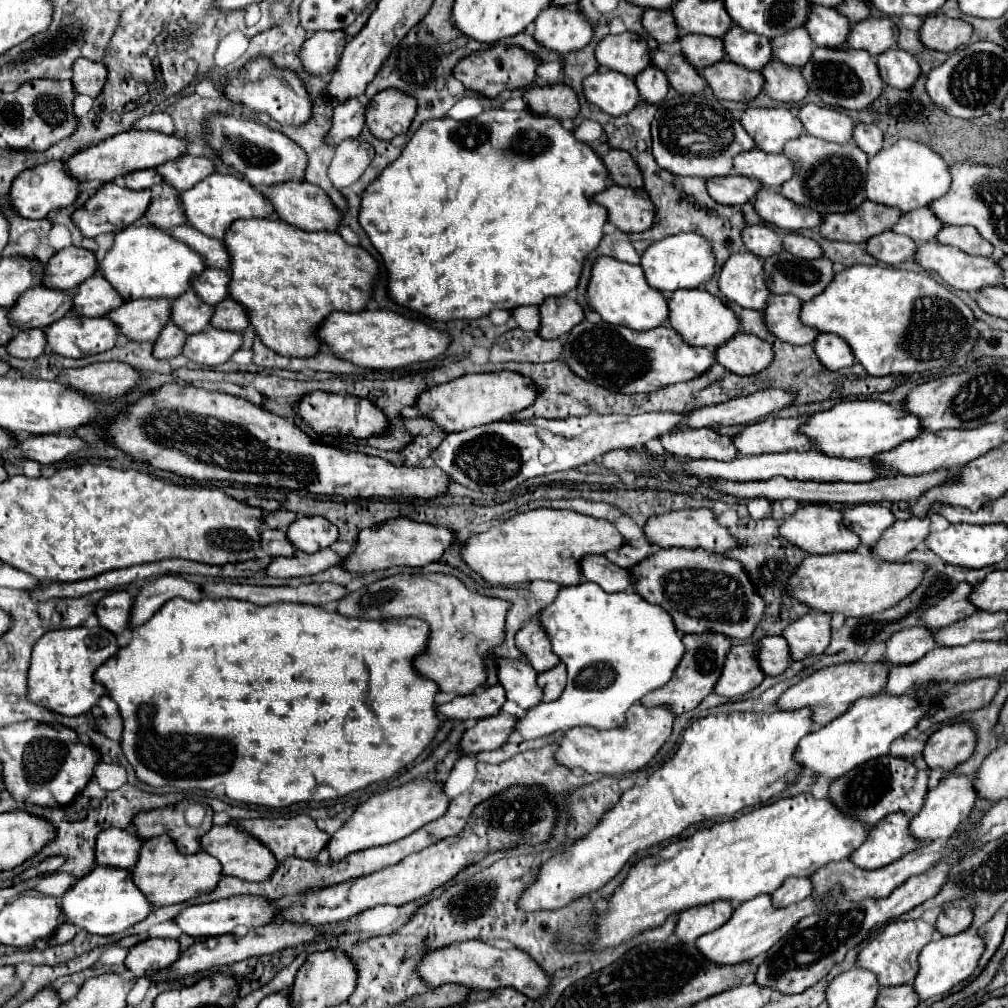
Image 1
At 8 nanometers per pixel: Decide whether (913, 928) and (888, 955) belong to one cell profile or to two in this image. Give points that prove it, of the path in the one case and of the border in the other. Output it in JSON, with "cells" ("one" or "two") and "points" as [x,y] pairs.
{"cells":"one","points":[[898,941]]}

